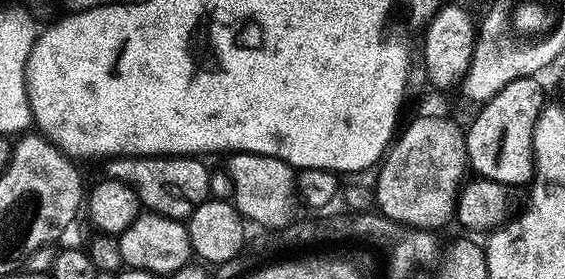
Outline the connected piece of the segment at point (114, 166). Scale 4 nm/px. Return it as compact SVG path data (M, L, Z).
M136 155L133 157L119 157L109 160L109 178L119 179L121 183L127 183L132 190L138 194L139 204L147 212L155 215L163 215L169 219L179 221L189 220L190 214L211 198L210 173L211 168L205 167L203 160L189 155Z

